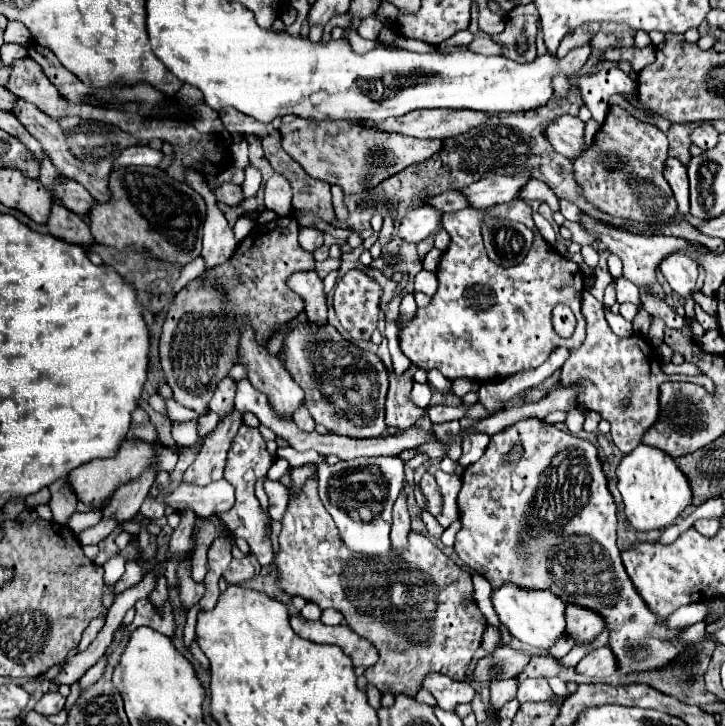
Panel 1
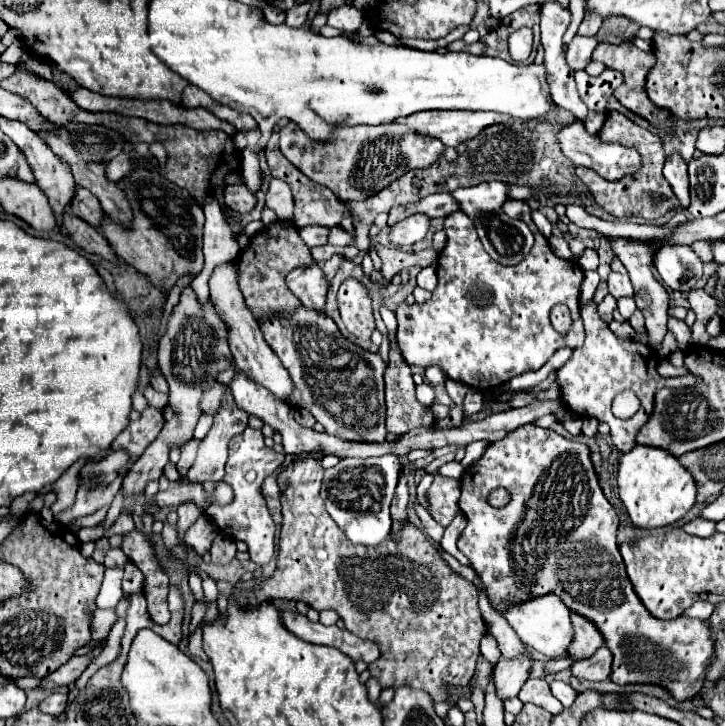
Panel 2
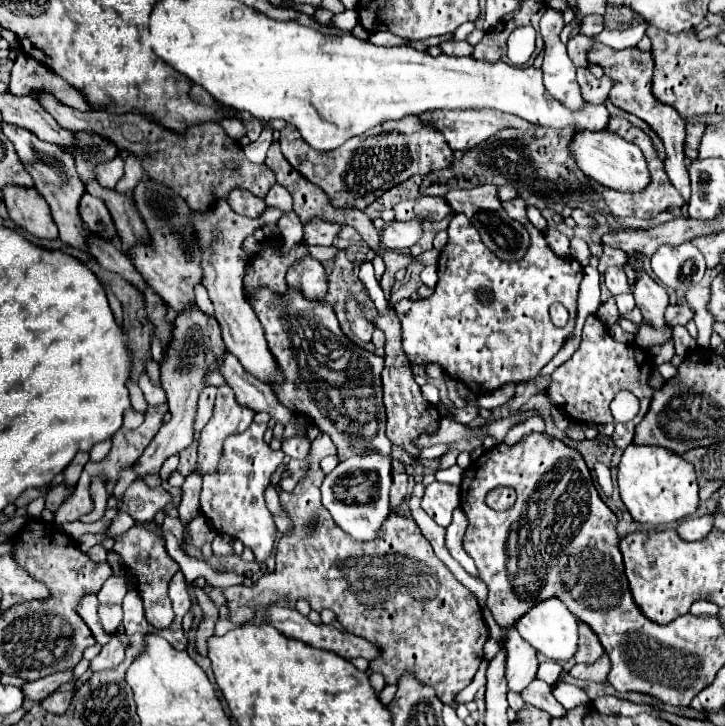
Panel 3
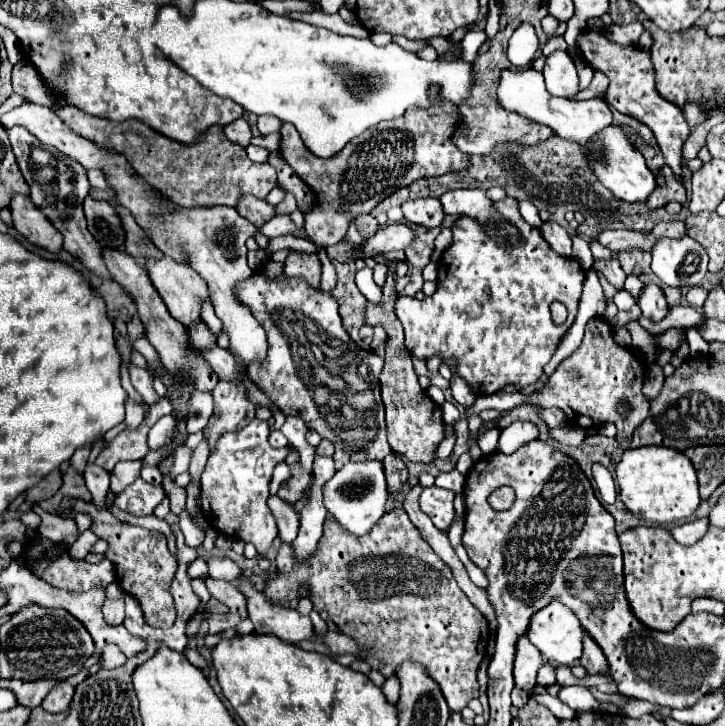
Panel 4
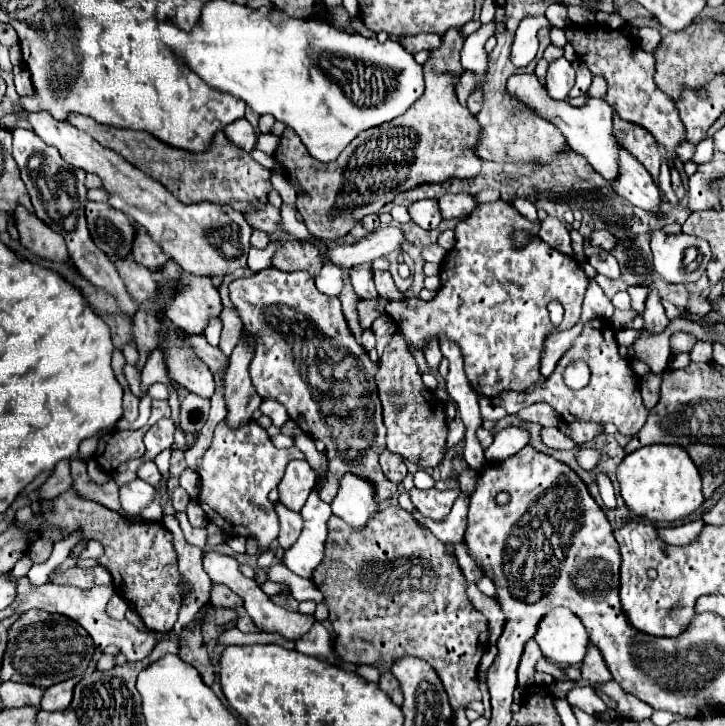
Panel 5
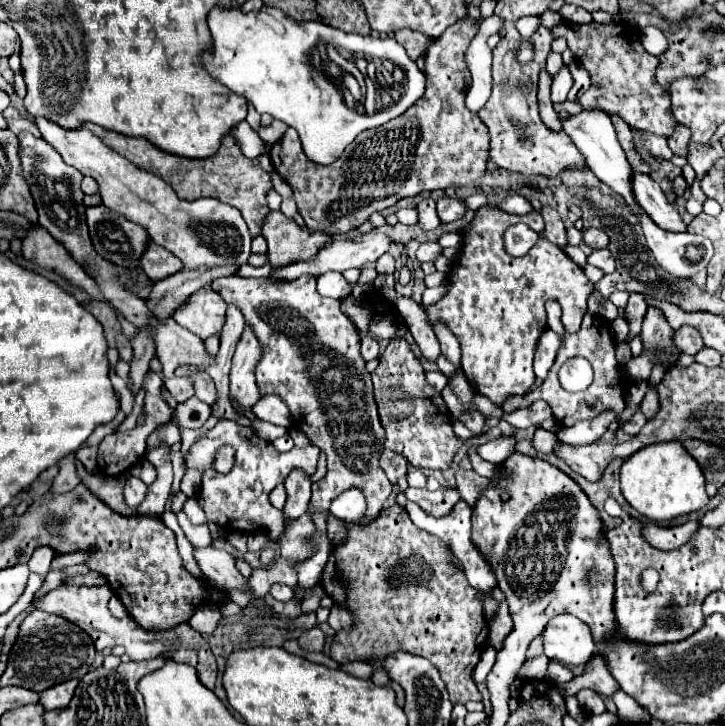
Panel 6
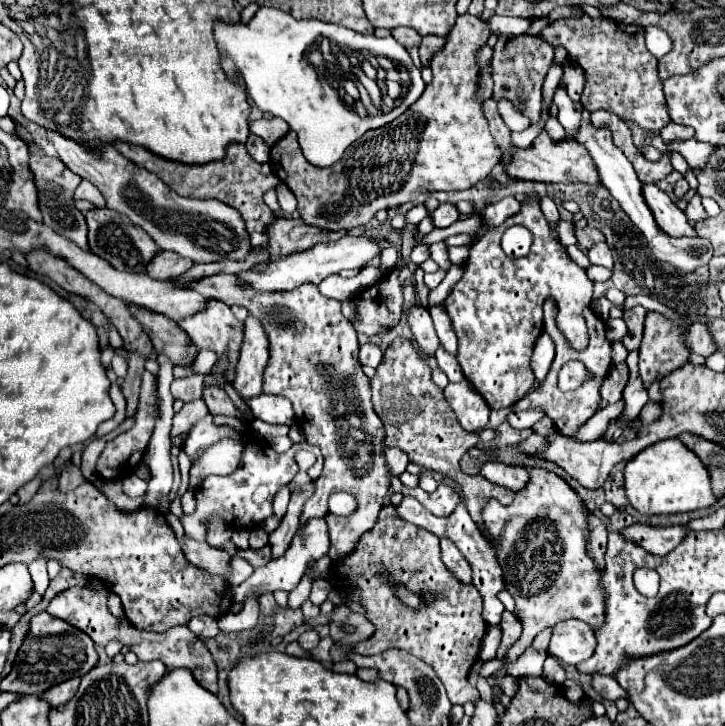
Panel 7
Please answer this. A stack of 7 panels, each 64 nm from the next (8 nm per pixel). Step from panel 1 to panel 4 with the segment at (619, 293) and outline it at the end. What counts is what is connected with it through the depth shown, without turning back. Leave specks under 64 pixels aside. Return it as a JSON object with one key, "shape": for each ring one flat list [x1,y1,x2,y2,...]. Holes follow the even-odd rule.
{"shape":[[594,260,594,270,602,272,606,276,606,280,618,288,618,290,624,290,624,280,626,280,626,274,620,266,618,260]]}

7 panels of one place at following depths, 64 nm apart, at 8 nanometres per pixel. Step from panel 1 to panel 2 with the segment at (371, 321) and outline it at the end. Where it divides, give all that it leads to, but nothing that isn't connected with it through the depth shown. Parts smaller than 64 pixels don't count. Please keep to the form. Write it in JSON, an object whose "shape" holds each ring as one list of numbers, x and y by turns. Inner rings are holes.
{"shape":[[346,278,336,294,336,300,346,330,358,340,370,340,370,334,376,328,370,290,360,280]]}

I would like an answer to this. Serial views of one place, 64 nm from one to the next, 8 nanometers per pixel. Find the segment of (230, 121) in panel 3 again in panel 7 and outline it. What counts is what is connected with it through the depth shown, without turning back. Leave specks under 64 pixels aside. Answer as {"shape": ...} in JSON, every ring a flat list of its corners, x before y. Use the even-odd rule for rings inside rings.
{"shape":[[248,134,248,138,246,138,246,150,248,150,248,154,256,160,256,162,260,162,260,164,266,164,268,162,268,156,270,156,270,148,268,148,268,144,264,144,264,142,260,142,258,140,258,136,256,134]]}

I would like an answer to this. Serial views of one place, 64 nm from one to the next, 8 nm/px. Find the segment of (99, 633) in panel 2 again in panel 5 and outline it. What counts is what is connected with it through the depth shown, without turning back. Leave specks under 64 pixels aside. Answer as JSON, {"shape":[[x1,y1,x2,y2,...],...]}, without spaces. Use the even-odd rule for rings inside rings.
{"shape":[[114,594,114,596,110,598,110,602,108,602,106,612,108,612,108,616,110,616,112,620,124,620,126,608,128,608,128,602,126,602,122,596]]}

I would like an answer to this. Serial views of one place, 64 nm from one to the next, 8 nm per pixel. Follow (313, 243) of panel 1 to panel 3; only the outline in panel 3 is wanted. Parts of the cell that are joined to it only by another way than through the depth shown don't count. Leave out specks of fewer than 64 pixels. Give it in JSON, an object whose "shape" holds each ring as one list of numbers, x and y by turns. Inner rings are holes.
{"shape":[[312,220,312,222,304,224,304,242,308,246,330,246,338,232,340,232,338,224]]}

